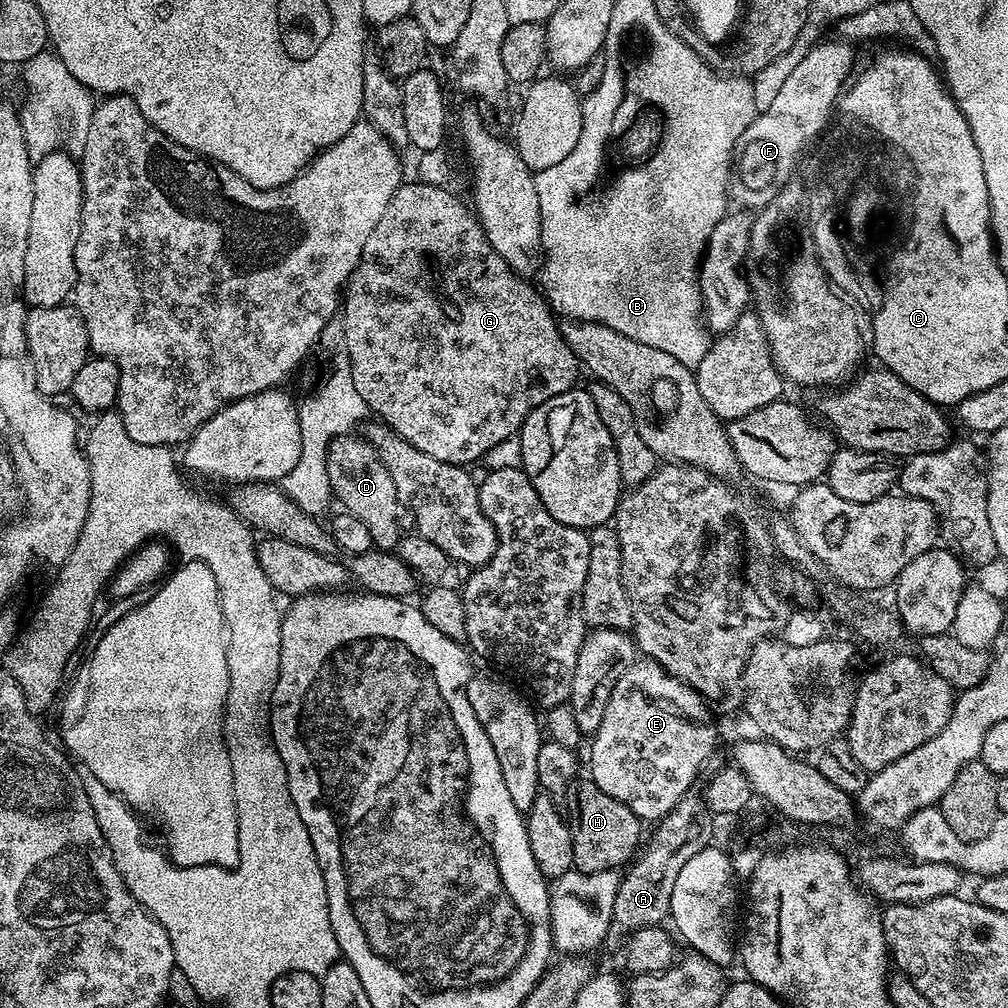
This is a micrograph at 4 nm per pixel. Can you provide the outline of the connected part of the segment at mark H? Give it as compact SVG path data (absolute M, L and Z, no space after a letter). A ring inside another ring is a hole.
M577 778L572 781L562 800L563 803L568 803L566 816L572 831L572 867L575 871L620 870L637 855L642 844L642 836L640 840L642 821L625 804L618 802L618 798L610 798L610 794L606 794L606 790L599 788L590 778L584 778L584 780Z

